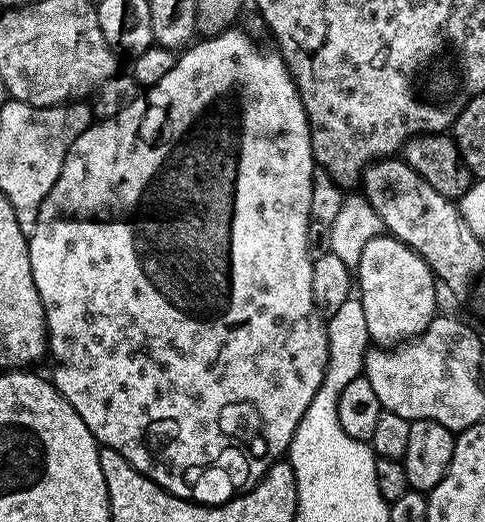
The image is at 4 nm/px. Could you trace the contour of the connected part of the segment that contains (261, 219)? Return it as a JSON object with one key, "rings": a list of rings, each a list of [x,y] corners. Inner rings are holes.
{"rings":[[[228,30],[219,36],[209,36],[192,43],[176,59],[173,70],[161,78],[153,87],[146,89],[145,94],[139,94],[115,117],[92,123],[69,146],[65,154],[65,162],[61,166],[61,174],[57,174],[57,182],[53,182],[53,190],[45,194],[45,202],[41,202],[41,210],[37,214],[37,222],[33,234],[29,237],[29,262],[33,266],[33,282],[37,286],[37,294],[43,303],[47,319],[47,342],[50,359],[55,359],[55,389],[81,414],[81,422],[89,426],[96,440],[104,448],[117,450],[121,458],[125,458],[141,475],[150,478],[154,484],[161,486],[169,494],[182,500],[191,500],[195,504],[223,504],[232,500],[238,493],[252,488],[265,473],[275,465],[290,449],[291,439],[305,414],[309,410],[309,402],[313,402],[313,394],[321,386],[327,369],[327,325],[324,317],[315,306],[313,298],[313,253],[307,242],[309,226],[312,222],[311,203],[313,202],[314,174],[317,169],[313,146],[311,145],[311,123],[307,121],[307,112],[299,97],[299,88],[291,78],[291,69],[278,51],[267,48],[259,49],[243,32]]]}

